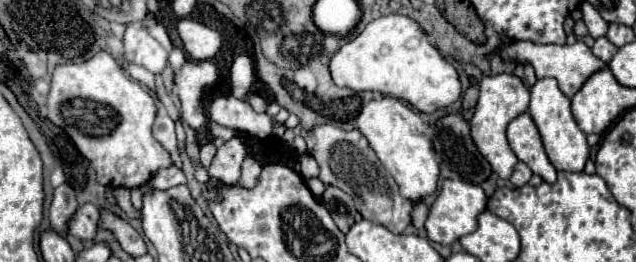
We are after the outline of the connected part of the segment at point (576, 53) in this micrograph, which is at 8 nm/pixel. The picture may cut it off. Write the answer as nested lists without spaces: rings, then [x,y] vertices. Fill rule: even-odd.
[[[515,41],[511,45],[503,45],[499,53],[503,55],[503,59],[509,59],[509,61],[531,63],[535,67],[535,73],[539,79],[555,77],[559,81],[559,89],[567,97],[573,97],[593,73],[607,69],[607,63],[601,61],[599,57],[595,57],[583,41],[577,41],[575,45],[535,45],[535,43],[527,43],[527,41]]]

